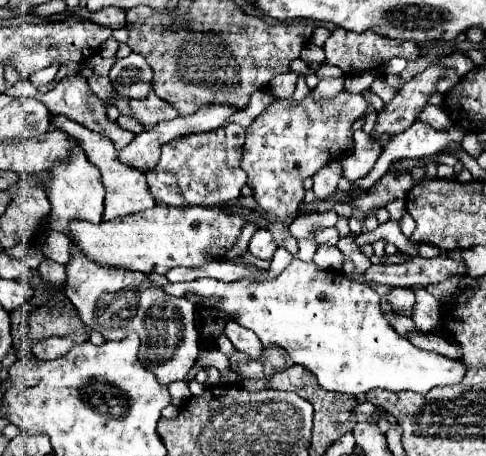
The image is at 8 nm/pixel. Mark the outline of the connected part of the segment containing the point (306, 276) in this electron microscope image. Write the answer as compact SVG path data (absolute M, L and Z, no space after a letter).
M292 260L274 280L238 280L220 282L198 278L172 284L165 276L149 275L152 286L172 296L188 292L216 300L218 308L236 314L236 322L250 328L264 348L284 348L294 364L310 370L324 390L342 394L362 394L374 388L428 392L456 384L464 378L468 366L442 354L420 350L410 340L398 336L380 312L380 296L366 284L348 280L338 270L322 270L314 262Z

